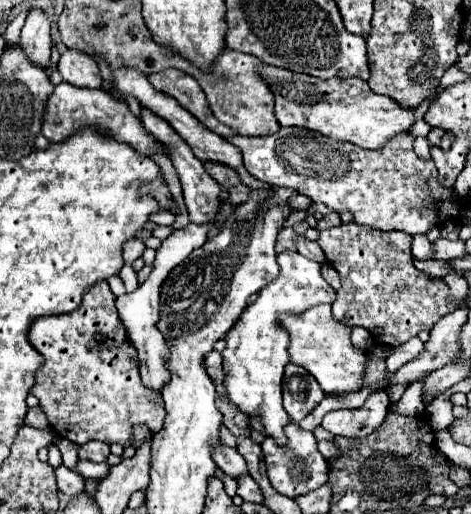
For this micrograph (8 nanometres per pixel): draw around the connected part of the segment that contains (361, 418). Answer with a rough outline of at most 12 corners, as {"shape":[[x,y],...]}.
{"shape":[[388,393],[326,413],[332,437],[366,437],[384,421]]}

